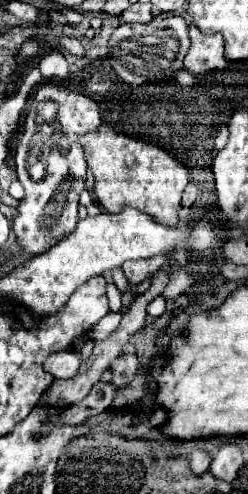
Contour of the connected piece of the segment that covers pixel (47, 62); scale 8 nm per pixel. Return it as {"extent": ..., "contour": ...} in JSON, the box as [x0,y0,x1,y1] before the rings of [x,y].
{"extent":[40,50,68,80],"contour":[[[52,50],[40,58],[40,72],[48,80],[62,80],[68,76],[68,60],[62,52]]]}

